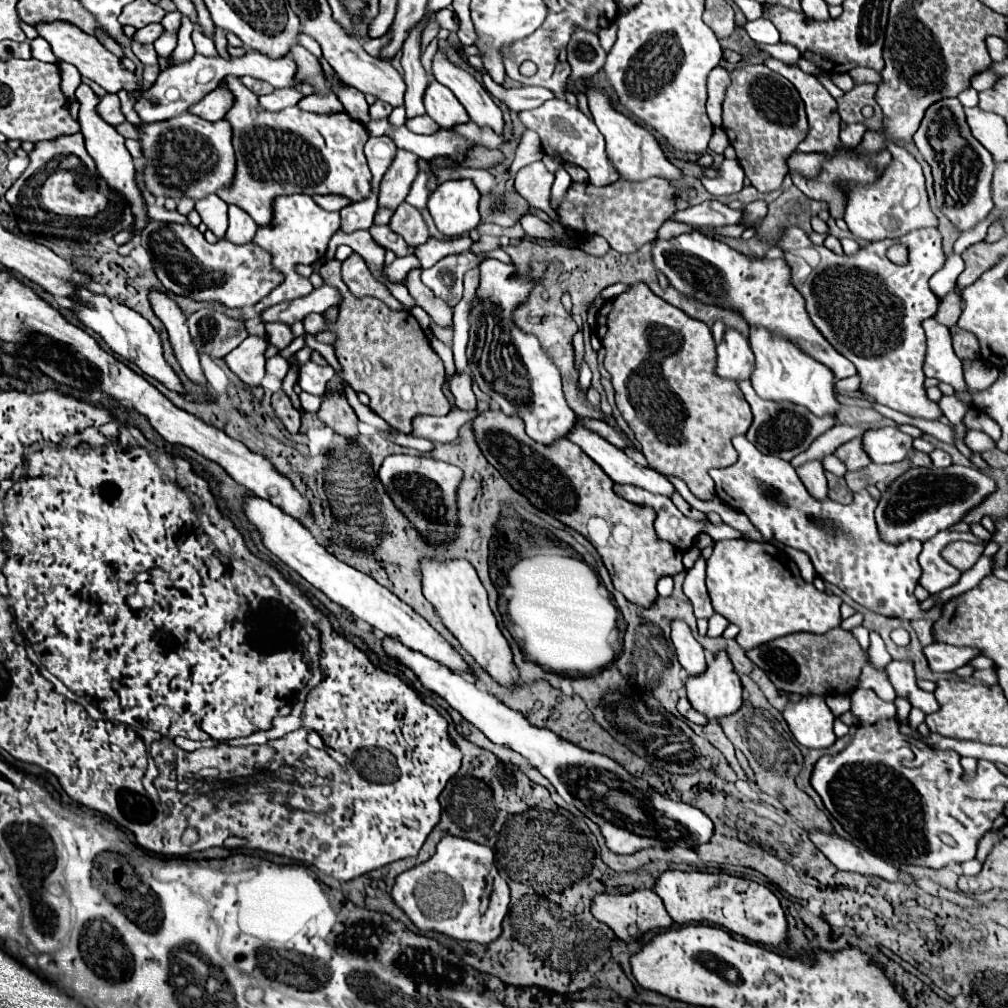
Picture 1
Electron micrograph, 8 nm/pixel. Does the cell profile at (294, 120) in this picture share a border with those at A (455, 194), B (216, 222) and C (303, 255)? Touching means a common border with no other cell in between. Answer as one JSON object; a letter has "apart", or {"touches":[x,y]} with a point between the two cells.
{"A":"apart","B":{"touches":[222,198]},"C":{"touches":[278,195]}}

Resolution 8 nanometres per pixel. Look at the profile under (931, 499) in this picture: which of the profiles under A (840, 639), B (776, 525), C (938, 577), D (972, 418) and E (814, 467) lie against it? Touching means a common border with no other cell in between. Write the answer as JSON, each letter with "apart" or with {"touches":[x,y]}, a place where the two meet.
{"A":"apart","B":{"touches":[879,534]},"C":{"touches":[935,534]},"D":"apart","E":"apart"}

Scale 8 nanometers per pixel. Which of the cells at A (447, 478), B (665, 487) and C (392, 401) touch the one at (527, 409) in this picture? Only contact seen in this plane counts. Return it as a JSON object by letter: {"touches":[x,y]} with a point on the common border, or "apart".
{"A":"apart","B":{"touches":[572,430]},"C":"apart"}

